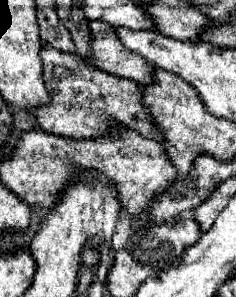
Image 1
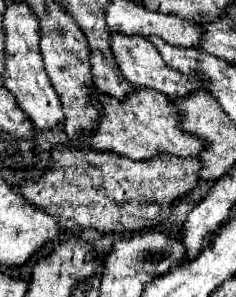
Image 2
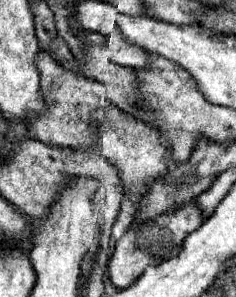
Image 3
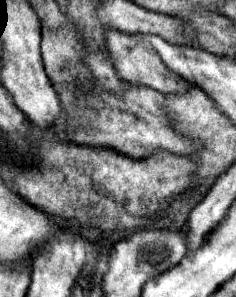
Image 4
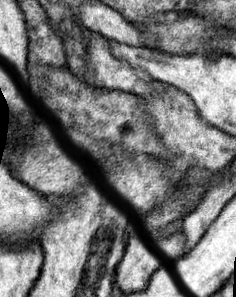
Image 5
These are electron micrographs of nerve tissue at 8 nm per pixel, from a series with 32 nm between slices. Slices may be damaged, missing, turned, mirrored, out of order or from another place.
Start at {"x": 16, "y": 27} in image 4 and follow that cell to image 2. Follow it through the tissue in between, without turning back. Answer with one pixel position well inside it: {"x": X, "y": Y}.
{"x": 25, "y": 77}

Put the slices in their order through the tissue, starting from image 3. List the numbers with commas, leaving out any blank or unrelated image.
3, 1, 5, 4, 2

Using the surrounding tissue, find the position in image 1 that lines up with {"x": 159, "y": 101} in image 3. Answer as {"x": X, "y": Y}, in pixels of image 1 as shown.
{"x": 158, "y": 113}

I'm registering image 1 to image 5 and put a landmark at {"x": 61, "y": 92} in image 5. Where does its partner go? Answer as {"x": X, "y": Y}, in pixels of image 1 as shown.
{"x": 76, "y": 77}

